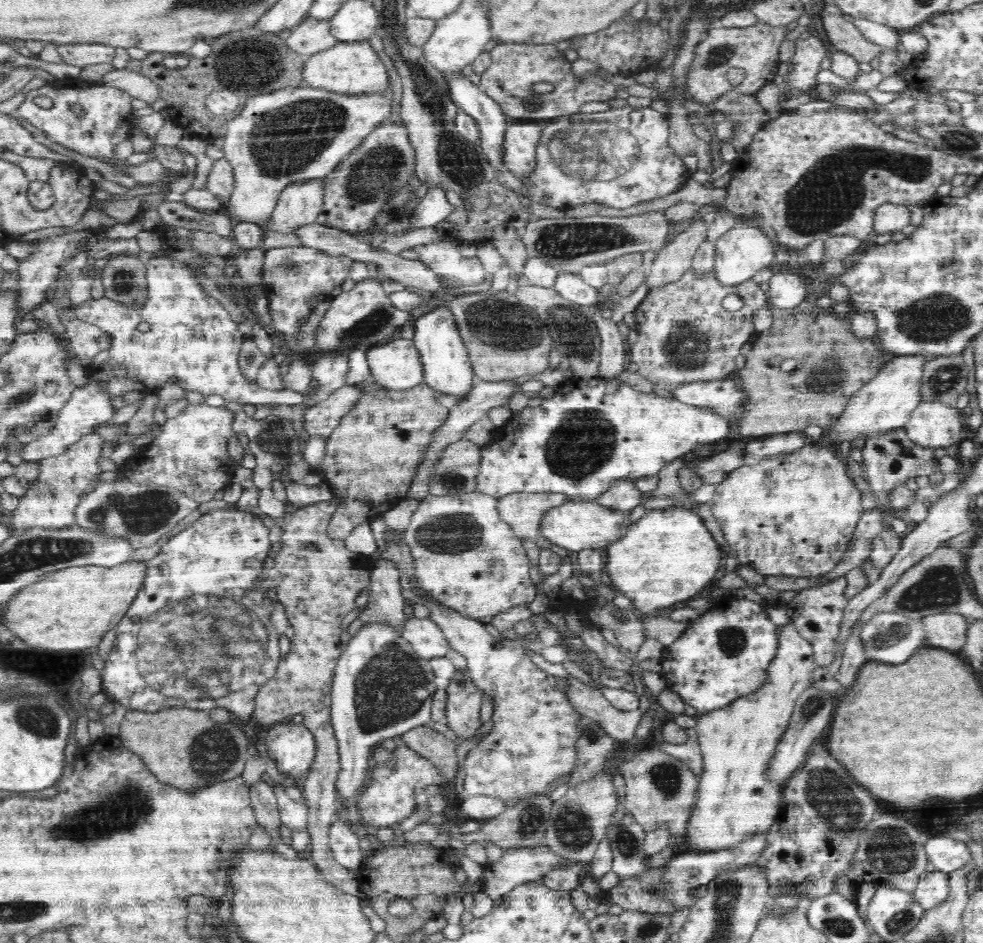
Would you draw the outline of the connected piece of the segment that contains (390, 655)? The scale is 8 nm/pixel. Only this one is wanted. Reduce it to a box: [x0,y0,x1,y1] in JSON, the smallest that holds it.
[331,622,437,798]

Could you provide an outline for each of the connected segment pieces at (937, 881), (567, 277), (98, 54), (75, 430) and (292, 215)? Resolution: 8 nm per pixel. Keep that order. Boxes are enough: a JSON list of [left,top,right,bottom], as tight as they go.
[[911,871,950,911],[553,272,601,306],[53,43,115,68],[21,256,349,462],[263,179,324,234]]

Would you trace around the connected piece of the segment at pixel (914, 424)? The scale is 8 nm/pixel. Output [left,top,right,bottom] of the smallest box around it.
[904,401,964,448]

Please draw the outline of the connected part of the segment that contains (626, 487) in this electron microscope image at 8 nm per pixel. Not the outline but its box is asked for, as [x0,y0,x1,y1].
[593,478,642,512]

